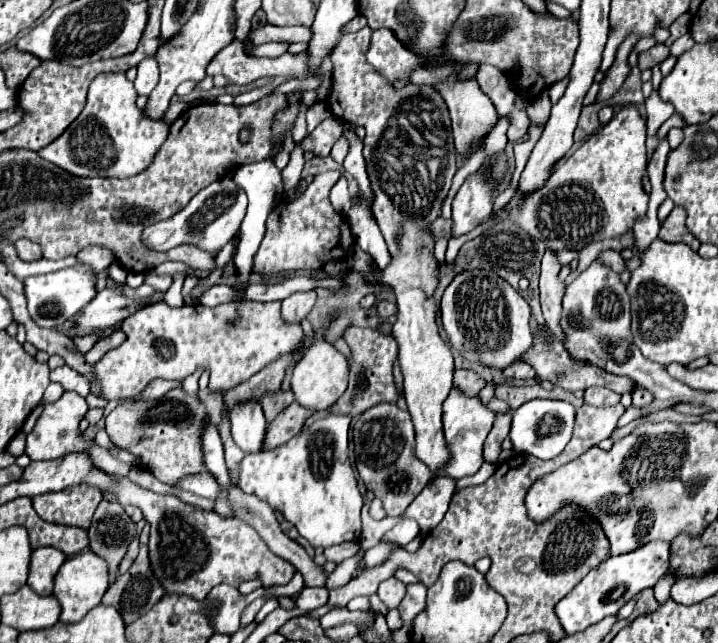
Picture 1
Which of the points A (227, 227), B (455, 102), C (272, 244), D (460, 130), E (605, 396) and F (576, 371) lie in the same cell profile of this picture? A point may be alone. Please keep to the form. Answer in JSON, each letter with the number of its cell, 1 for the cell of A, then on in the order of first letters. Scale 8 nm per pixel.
{"A":1,"B":2,"C":3,"D":2,"E":4,"F":5}

